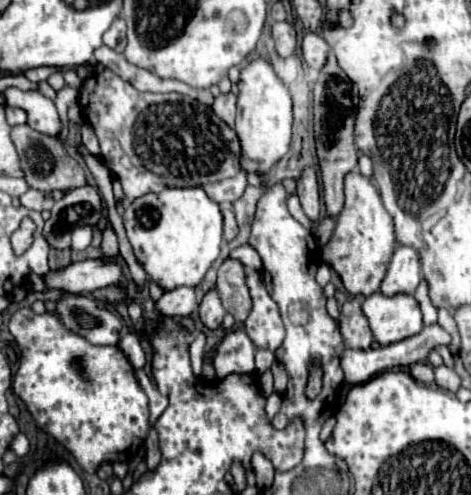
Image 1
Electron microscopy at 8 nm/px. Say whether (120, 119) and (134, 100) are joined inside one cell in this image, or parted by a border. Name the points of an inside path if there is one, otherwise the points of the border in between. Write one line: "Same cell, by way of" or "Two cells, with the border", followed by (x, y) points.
Same cell, by way of (122, 109)

